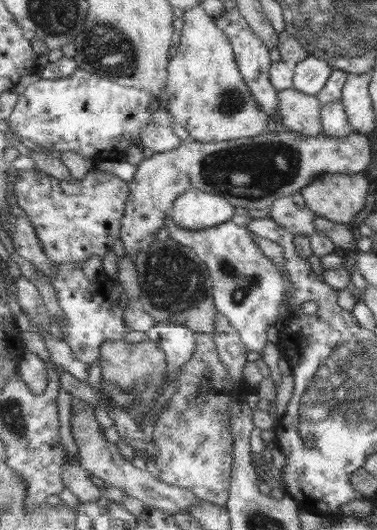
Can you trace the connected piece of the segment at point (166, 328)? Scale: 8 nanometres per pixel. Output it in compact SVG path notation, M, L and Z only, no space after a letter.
M155 323L146 333L166 356L166 371L179 369L194 352L194 331L178 323Z

